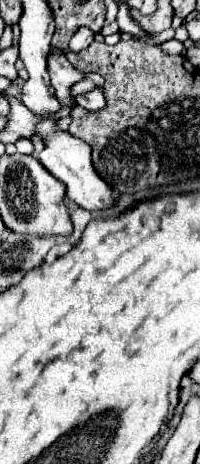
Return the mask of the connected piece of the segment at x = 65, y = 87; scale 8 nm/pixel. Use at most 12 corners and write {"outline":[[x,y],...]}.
{"outline":[[52,49],[48,71],[62,105],[72,103],[70,87],[84,79],[62,49]]}

